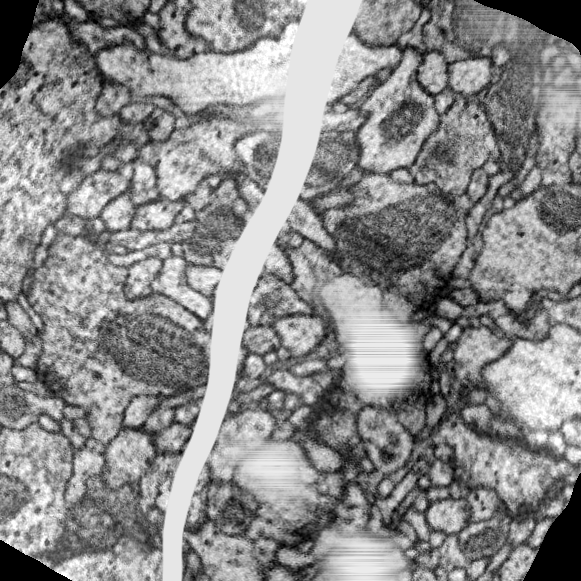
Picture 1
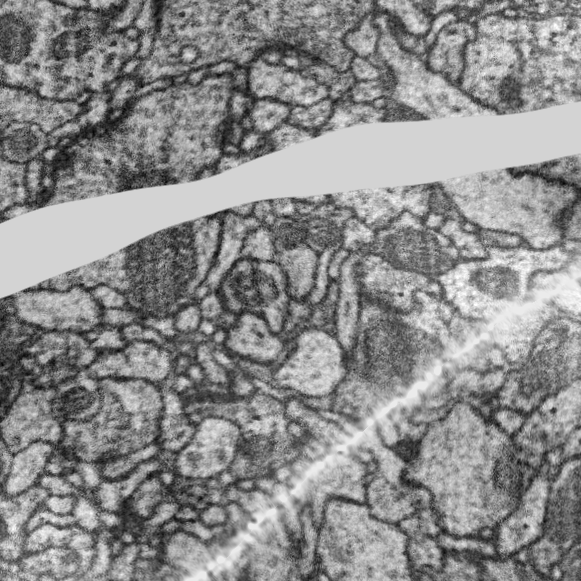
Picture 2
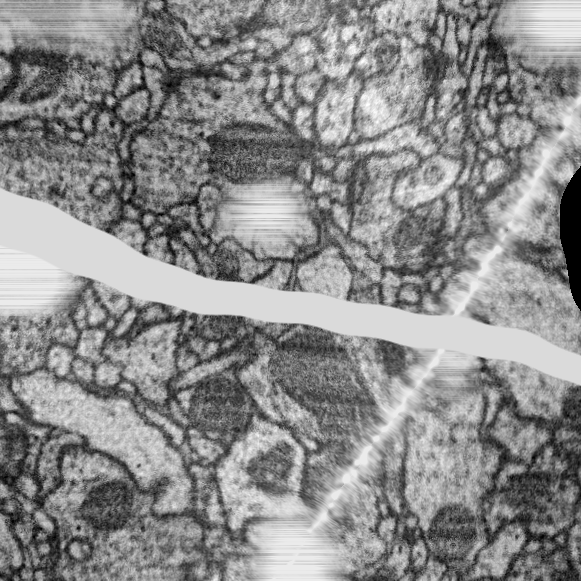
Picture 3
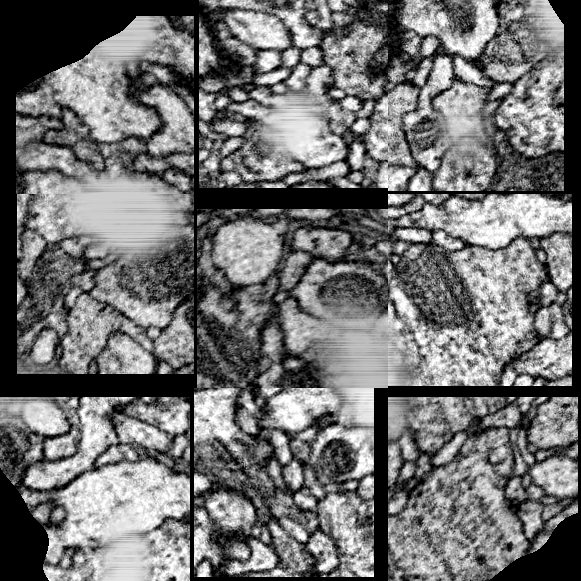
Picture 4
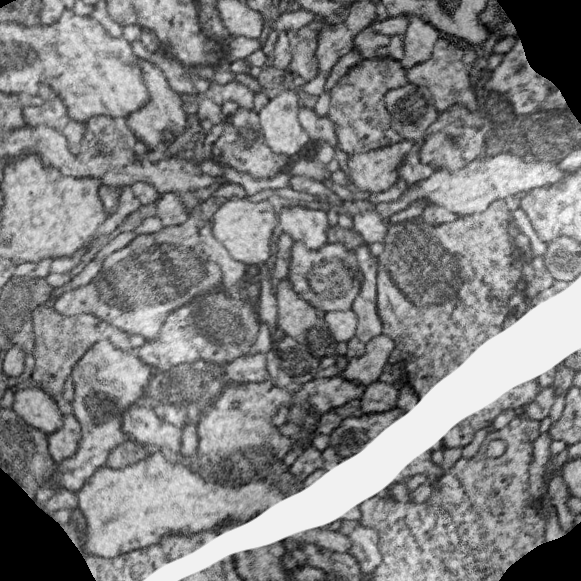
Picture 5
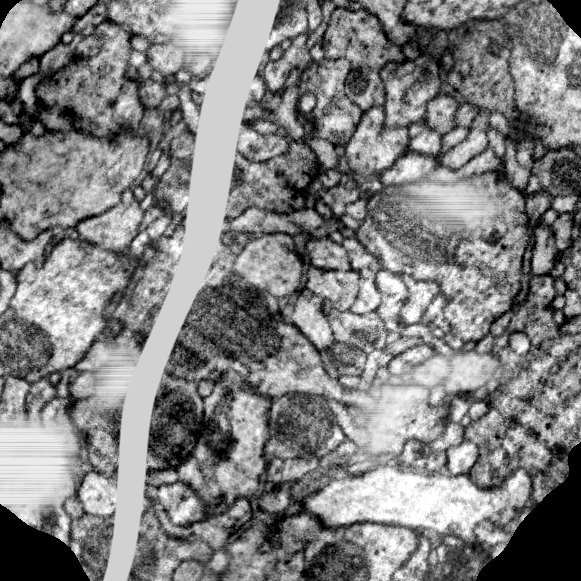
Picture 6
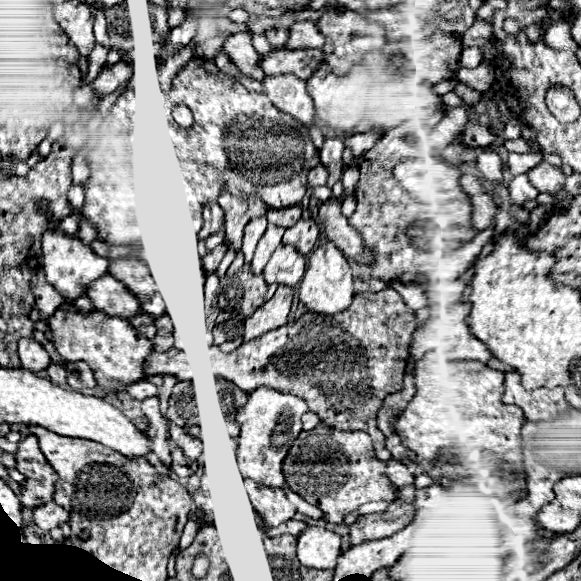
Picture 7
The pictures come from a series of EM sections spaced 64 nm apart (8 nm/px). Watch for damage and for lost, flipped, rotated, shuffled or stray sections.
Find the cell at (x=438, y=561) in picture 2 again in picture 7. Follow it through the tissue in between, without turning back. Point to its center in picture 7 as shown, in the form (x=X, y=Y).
(x=538, y=406)

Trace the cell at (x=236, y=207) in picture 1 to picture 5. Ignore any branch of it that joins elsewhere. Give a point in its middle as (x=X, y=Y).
(x=251, y=368)

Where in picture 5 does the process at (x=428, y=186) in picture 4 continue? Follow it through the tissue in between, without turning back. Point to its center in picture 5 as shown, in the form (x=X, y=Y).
(x=412, y=171)

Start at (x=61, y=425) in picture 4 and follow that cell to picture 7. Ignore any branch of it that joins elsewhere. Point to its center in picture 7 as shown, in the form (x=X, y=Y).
(x=316, y=548)

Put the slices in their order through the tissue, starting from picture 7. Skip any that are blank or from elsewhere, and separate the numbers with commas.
7, 6, 3, 1, 2, 5, 4

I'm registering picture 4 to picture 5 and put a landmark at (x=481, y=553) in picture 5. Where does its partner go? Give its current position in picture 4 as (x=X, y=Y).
(x=458, y=557)

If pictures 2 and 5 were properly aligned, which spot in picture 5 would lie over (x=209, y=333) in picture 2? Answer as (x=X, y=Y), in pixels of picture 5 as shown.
(x=344, y=219)

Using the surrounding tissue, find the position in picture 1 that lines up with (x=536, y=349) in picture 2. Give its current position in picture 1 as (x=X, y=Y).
(x=494, y=134)

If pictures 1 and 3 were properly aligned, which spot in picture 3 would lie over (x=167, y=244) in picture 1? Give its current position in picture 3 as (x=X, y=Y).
(x=205, y=249)

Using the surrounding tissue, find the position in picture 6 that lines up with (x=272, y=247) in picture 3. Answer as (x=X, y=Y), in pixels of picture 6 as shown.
(x=333, y=289)

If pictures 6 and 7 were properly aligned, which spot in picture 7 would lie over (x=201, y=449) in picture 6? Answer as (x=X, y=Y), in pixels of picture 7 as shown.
(x=284, y=465)

